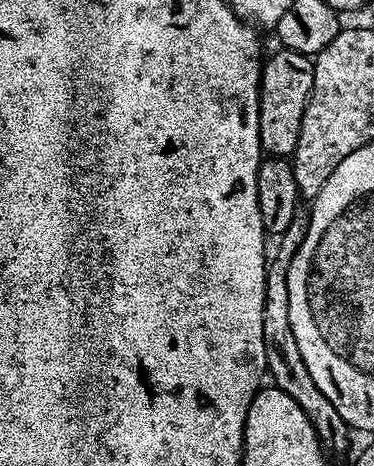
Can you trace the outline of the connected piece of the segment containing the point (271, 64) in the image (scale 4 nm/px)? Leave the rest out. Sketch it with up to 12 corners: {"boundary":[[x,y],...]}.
{"boundary":[[313,59],[264,60],[259,141],[292,157],[313,88]]}

